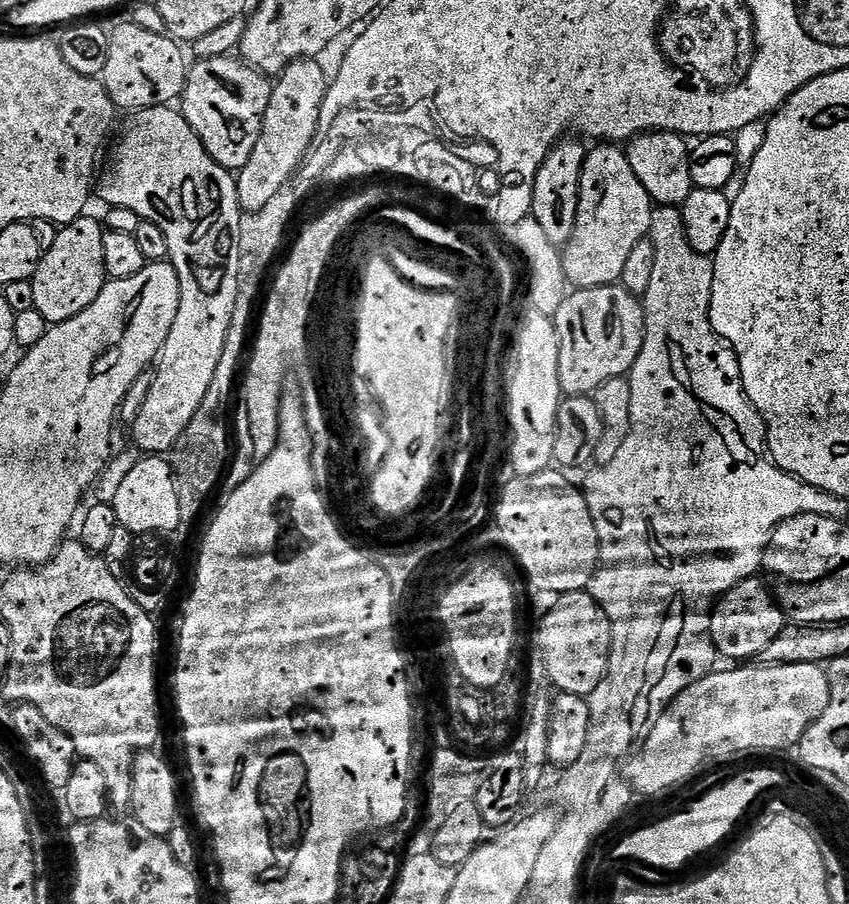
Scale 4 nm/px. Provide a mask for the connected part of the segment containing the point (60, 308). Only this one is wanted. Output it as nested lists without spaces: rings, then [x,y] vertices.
[[[91,214],[79,216],[74,222],[63,225],[52,240],[52,245],[43,249],[38,270],[32,276],[34,308],[51,326],[61,324],[86,310],[98,298],[105,286],[108,271],[102,258],[102,238],[106,229],[99,219]]]

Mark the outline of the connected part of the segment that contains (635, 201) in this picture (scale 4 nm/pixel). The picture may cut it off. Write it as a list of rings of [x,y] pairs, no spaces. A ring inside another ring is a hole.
[[[600,142],[595,147],[584,158],[574,234],[562,248],[565,278],[576,288],[616,284],[626,258],[630,258],[634,246],[645,240],[652,230],[654,201],[646,194],[646,186],[634,175],[627,151],[612,142]]]

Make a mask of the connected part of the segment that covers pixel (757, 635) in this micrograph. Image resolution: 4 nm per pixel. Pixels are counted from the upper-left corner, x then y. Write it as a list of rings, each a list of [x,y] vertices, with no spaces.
[[[760,578],[743,580],[738,582],[730,591],[715,601],[712,609],[712,621],[709,634],[712,635],[712,644],[717,653],[724,656],[728,662],[748,662],[751,658],[758,658],[778,634],[782,634],[786,617],[783,608],[780,607],[777,597],[772,596],[764,589]]]

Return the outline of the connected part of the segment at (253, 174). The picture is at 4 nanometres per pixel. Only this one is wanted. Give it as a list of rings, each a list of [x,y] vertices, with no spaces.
[[[316,58],[296,60],[292,64],[287,64],[283,72],[275,77],[270,94],[270,106],[266,106],[266,114],[262,118],[258,143],[250,154],[250,162],[238,169],[236,176],[238,198],[245,213],[263,213],[263,208],[280,191],[281,195],[289,187],[292,177],[304,162],[304,155],[314,142],[330,83],[329,73],[324,73],[320,62]]]

